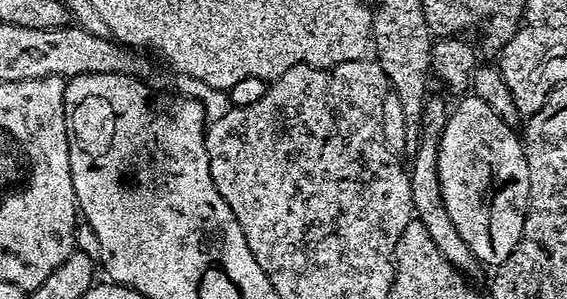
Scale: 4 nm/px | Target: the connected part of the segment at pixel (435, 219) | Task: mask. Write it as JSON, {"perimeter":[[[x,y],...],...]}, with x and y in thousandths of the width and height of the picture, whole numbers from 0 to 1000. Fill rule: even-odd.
{"perimeter":[[[748,438],[741,452],[741,482],[734,492],[734,535],[723,545],[723,595],[727,605],[727,702],[732,729],[751,766],[758,766],[758,793],[780,833],[780,846],[797,886],[818,910],[820,923],[834,926],[850,903],[850,883],[840,849],[822,819],[818,796],[808,779],[808,766],[794,739],[790,699],[783,682],[780,632],[776,629],[774,579],[776,438]]]}

